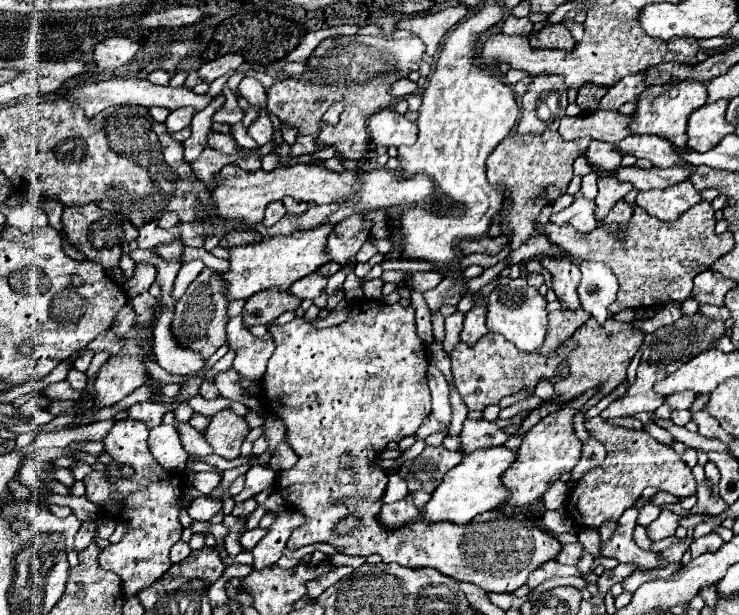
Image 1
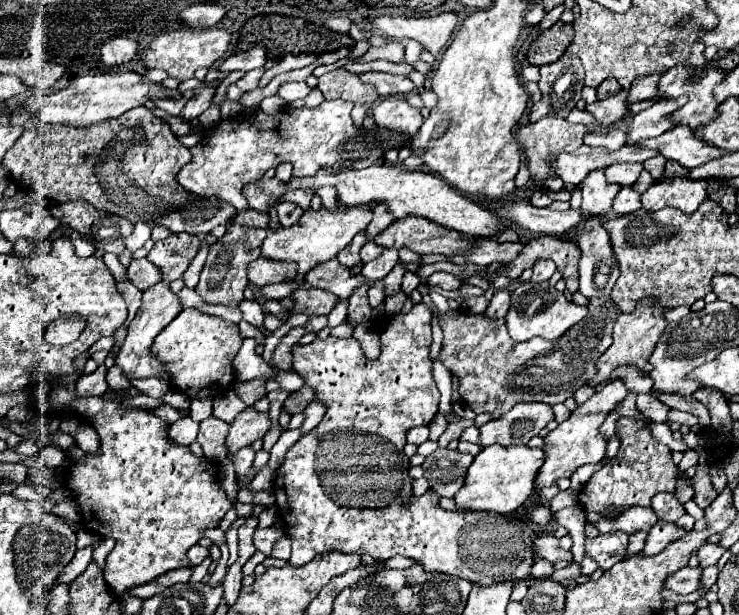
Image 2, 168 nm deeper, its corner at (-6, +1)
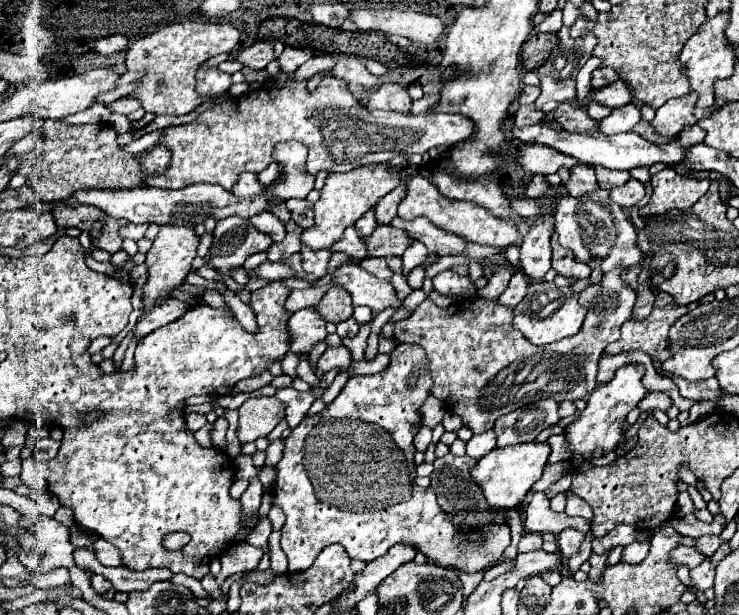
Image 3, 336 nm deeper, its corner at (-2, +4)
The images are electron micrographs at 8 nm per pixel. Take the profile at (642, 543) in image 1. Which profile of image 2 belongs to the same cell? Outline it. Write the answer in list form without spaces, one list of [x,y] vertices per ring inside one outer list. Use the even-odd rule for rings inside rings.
[[[642,531],[629,535],[629,549],[627,549],[625,557],[631,557],[635,553],[641,553],[641,549],[645,545],[645,537],[647,537],[647,533]]]

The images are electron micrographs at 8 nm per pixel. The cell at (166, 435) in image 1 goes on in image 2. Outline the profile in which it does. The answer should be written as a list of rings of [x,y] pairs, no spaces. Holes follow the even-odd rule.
[[[185,417],[169,427],[169,439],[177,445],[191,445],[197,439],[197,431],[199,431],[199,423],[193,421],[191,417]]]

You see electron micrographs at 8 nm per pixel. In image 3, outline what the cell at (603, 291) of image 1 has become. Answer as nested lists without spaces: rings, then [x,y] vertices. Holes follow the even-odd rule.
[[[595,190],[579,200],[565,196],[557,204],[555,230],[559,234],[559,244],[573,250],[575,260],[585,262],[591,268],[599,268],[607,274],[613,268],[633,266],[639,262],[641,252],[635,246],[635,226],[619,204],[611,202],[607,190]]]

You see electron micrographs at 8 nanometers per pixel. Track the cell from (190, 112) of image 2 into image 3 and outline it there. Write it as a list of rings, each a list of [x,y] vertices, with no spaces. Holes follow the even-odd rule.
[[[213,68],[213,70],[199,70],[197,72],[195,90],[203,98],[219,96],[219,94],[227,92],[229,86],[231,86],[231,74],[225,74],[221,70],[217,70],[217,68]]]

